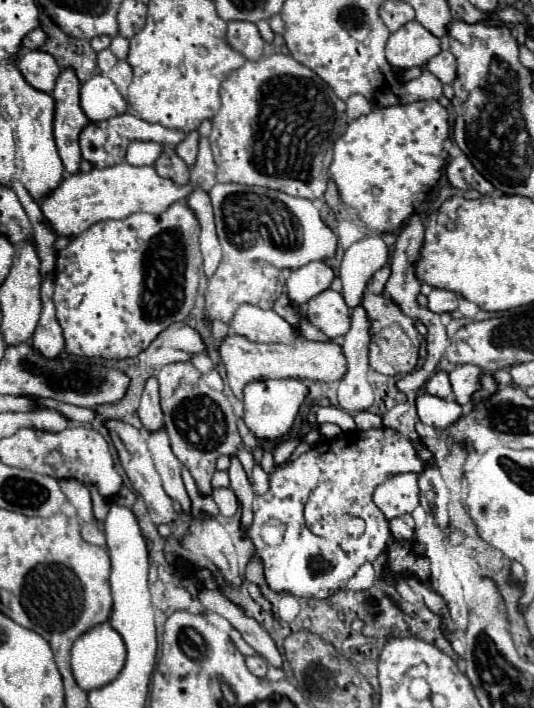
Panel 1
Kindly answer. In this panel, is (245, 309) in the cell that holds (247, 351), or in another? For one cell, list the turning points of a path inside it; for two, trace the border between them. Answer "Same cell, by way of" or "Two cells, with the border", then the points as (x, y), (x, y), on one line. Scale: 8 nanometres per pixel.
Two cells, with the border (231, 333), (243, 336), (250, 340), (250, 342), (257, 343), (287, 344), (295, 342), (295, 339), (301, 337)

